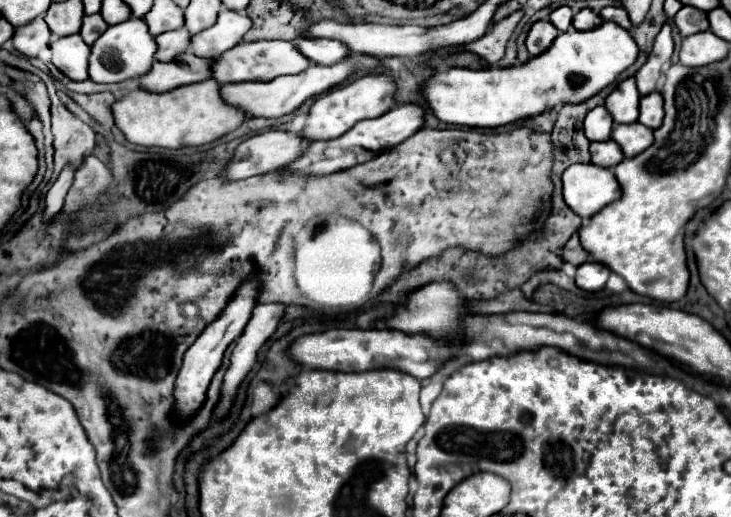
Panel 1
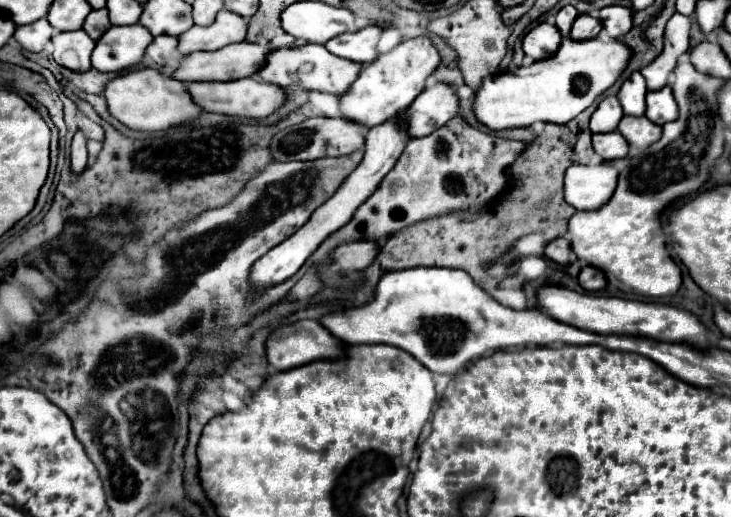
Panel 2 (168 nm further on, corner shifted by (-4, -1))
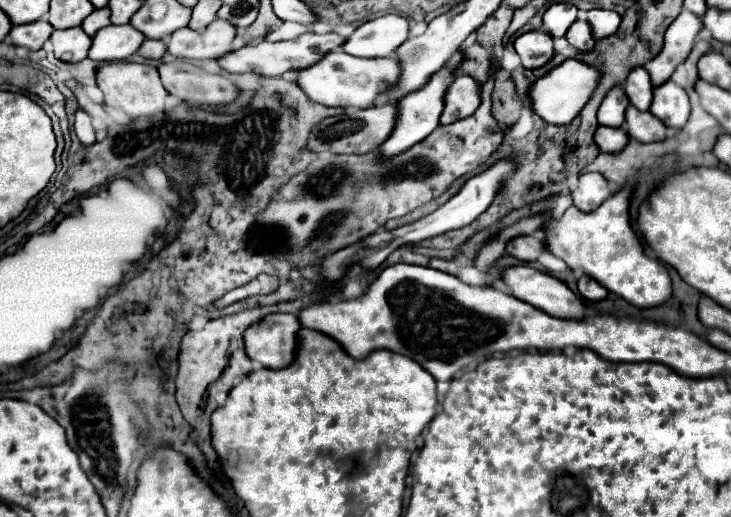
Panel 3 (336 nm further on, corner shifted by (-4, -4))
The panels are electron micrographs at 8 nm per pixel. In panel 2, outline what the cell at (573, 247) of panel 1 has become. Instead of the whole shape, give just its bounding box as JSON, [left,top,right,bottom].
[543,237,571,265]

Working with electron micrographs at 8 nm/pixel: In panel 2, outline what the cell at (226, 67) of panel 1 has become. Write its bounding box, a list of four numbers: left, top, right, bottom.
[259,43,363,95]

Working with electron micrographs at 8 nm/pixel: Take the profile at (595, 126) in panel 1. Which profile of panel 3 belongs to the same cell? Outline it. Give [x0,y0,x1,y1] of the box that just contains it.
[597,88,627,128]

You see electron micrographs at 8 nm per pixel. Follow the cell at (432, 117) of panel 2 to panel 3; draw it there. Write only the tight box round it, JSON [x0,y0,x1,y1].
[439,76,479,126]

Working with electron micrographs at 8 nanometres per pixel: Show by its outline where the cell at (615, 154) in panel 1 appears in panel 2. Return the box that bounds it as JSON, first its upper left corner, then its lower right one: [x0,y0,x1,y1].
[593,131,629,161]

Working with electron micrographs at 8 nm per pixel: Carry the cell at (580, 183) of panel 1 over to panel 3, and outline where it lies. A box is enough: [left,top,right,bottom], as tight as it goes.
[573,172,611,212]

